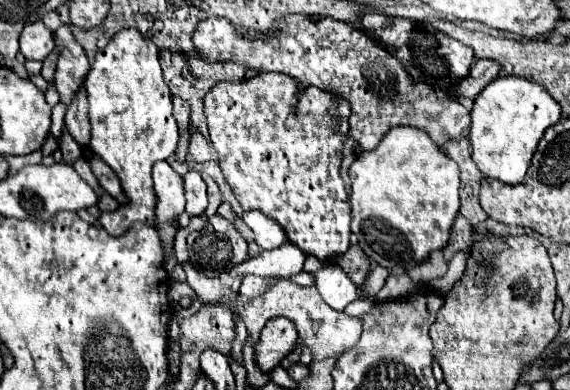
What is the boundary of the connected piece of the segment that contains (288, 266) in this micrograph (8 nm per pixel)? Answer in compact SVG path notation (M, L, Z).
M286 243L274 251L262 251L258 257L244 261L238 265L238 275L252 273L260 277L294 277L302 273L304 269L304 253L292 245Z

